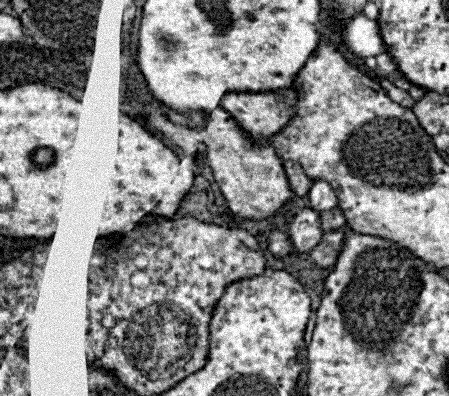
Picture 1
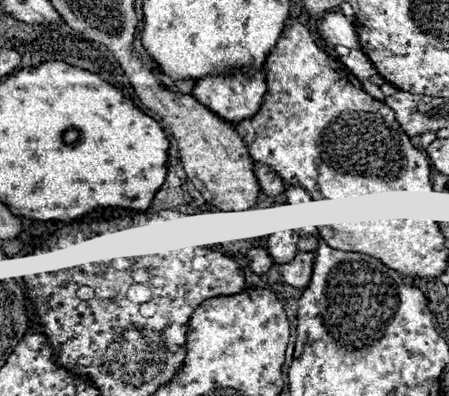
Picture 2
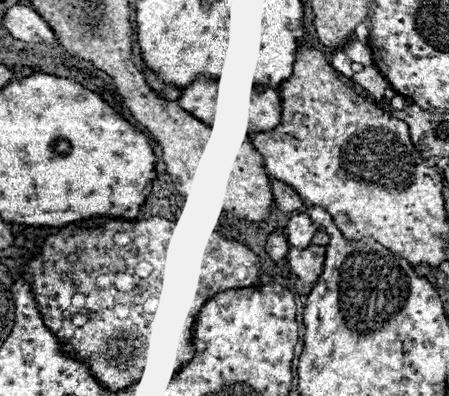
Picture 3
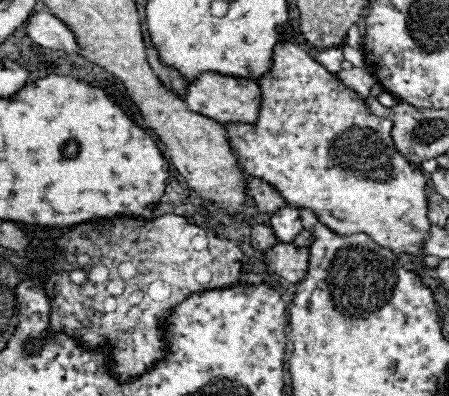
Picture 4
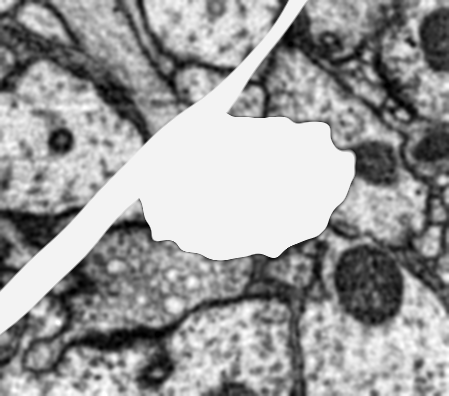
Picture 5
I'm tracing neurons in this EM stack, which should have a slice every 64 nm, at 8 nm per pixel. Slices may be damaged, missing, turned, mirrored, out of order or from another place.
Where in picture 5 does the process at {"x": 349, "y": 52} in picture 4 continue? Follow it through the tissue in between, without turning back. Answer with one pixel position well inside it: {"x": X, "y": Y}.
{"x": 374, "y": 76}

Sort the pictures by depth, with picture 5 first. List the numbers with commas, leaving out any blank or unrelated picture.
5, 4, 3, 2, 1

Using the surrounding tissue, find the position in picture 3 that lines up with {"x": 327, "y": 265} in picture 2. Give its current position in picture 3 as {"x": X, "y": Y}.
{"x": 341, "y": 258}

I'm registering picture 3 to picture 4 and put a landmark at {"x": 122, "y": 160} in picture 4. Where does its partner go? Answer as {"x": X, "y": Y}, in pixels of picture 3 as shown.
{"x": 111, "y": 158}

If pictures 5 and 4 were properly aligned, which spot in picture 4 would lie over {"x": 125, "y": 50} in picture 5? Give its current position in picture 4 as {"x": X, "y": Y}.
{"x": 133, "y": 57}

